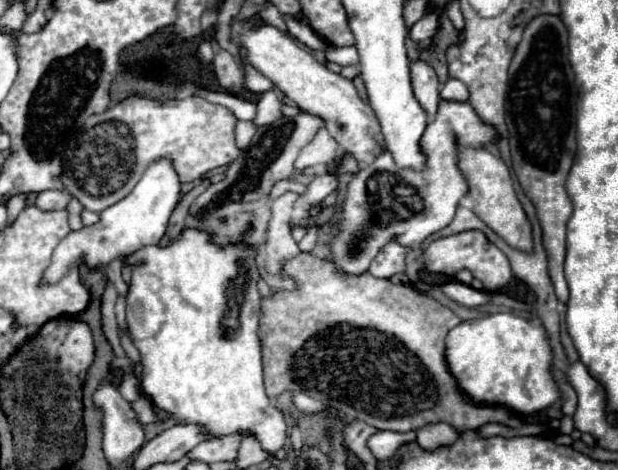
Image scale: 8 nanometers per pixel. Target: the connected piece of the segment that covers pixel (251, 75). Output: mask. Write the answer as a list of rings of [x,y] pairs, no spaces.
[[[241,49],[241,57],[243,57],[243,65],[245,65],[245,87],[249,89],[249,91],[253,91],[253,93],[265,93],[265,91],[269,91],[269,89],[273,89],[273,83],[267,79],[267,77],[263,77],[259,71],[255,71],[251,65],[247,65],[247,61],[245,61],[245,51]]]

